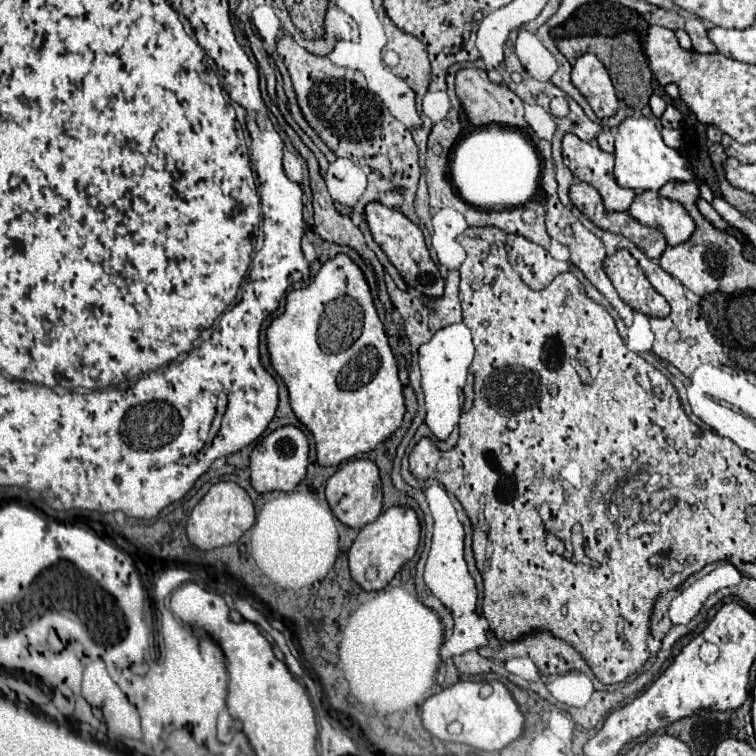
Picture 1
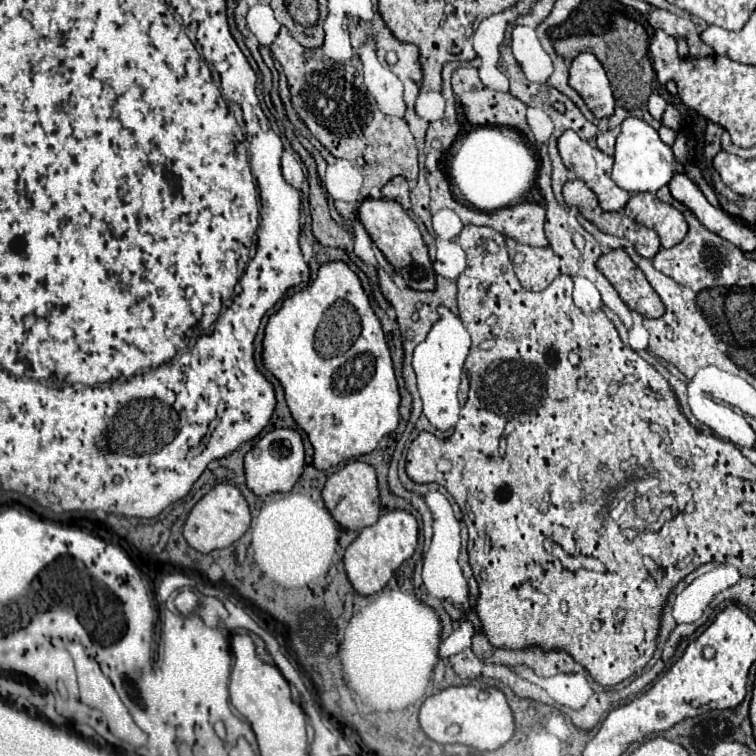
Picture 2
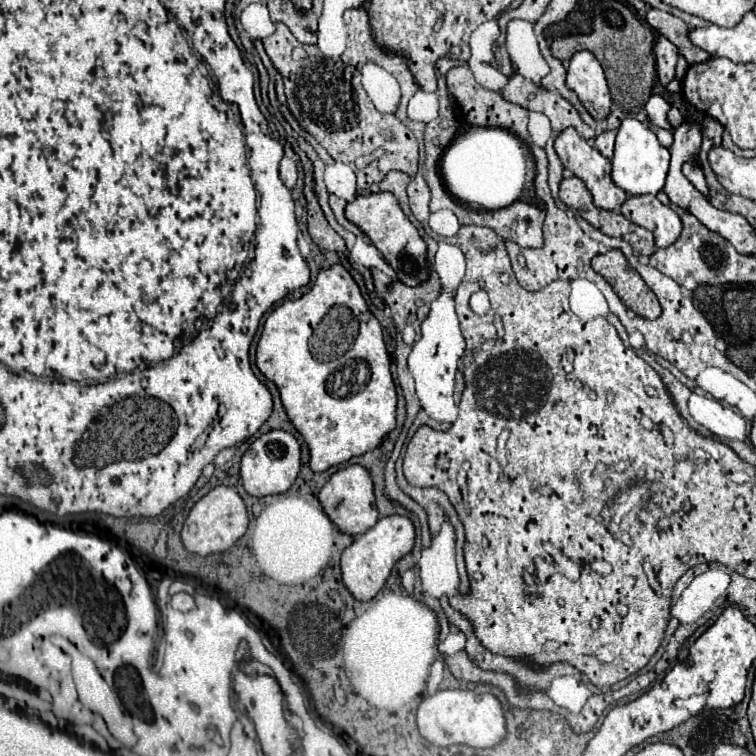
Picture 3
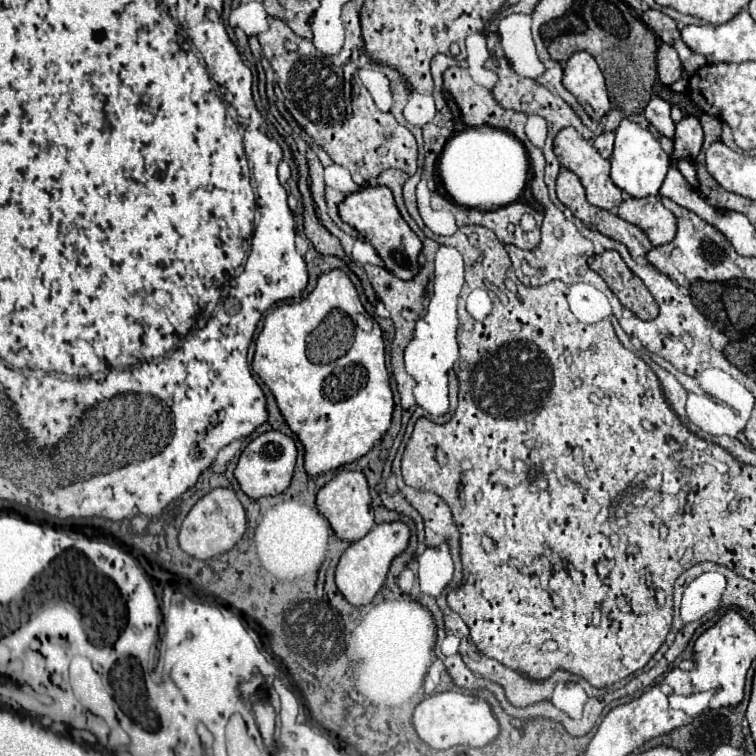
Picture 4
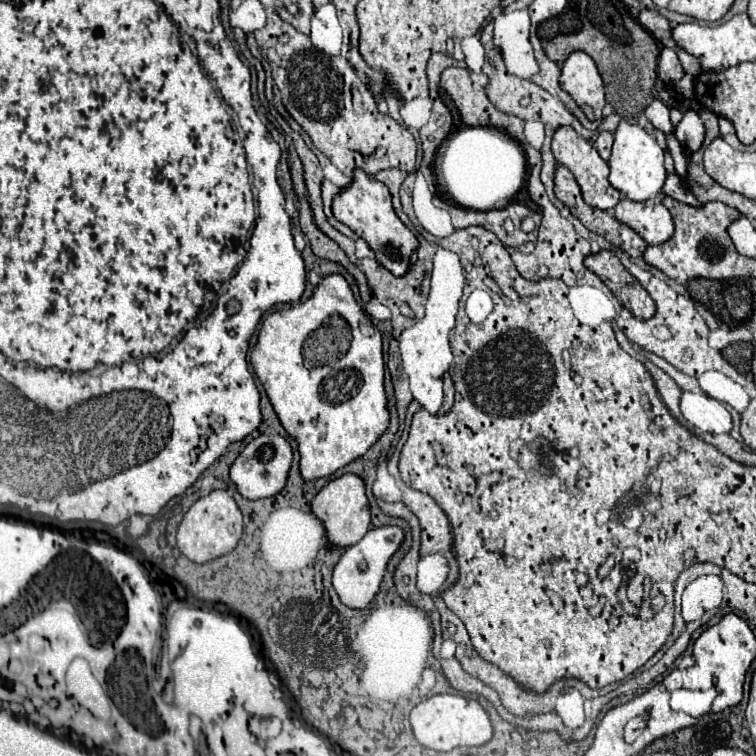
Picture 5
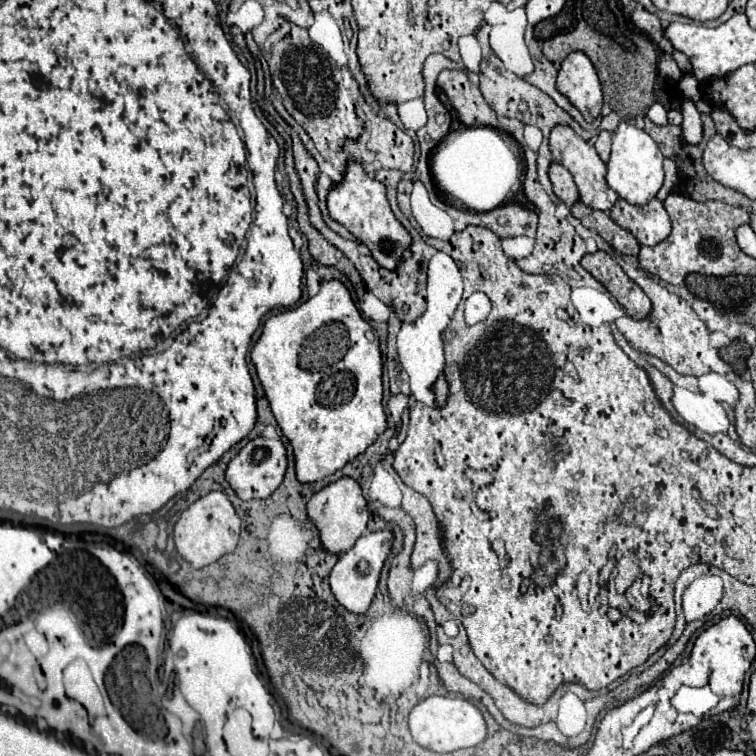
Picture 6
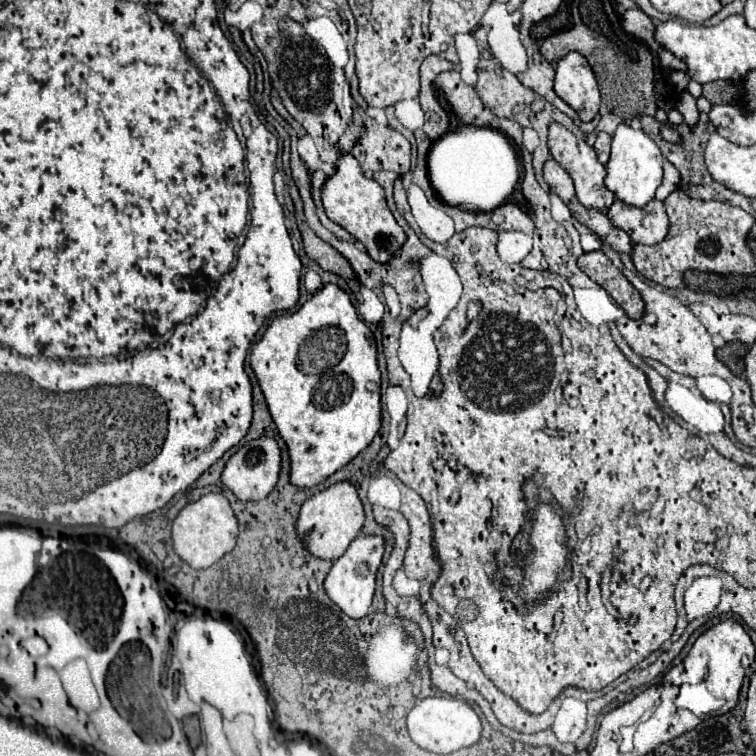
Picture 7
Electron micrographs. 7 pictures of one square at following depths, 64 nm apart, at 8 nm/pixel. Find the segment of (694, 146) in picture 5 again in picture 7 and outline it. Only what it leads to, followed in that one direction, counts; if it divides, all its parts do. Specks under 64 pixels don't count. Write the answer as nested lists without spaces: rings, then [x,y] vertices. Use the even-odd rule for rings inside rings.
[[[682,92],[680,94],[680,102],[678,102],[678,112],[684,116],[684,122],[690,128],[696,128],[696,120],[698,120],[698,108],[696,108],[696,100],[688,94]]]

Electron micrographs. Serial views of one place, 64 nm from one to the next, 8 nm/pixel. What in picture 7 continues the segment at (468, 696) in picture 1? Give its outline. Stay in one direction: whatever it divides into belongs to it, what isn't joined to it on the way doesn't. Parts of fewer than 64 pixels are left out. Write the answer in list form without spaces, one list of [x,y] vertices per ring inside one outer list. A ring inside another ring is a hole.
[[[432,696],[420,700],[408,714],[408,732],[410,738],[424,750],[436,752],[436,754],[450,754],[460,748],[472,746],[482,736],[482,722],[478,714],[472,710],[470,704],[466,704],[460,698],[454,696]]]

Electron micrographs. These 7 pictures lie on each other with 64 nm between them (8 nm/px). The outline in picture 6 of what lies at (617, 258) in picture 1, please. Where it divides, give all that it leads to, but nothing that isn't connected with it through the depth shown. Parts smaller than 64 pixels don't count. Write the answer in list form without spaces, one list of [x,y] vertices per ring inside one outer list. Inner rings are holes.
[[[598,250],[596,254],[586,254],[582,258],[582,266],[606,286],[606,290],[632,318],[644,318],[648,316],[648,312],[652,312],[652,302],[648,300],[644,290],[626,276],[626,272],[608,252]]]

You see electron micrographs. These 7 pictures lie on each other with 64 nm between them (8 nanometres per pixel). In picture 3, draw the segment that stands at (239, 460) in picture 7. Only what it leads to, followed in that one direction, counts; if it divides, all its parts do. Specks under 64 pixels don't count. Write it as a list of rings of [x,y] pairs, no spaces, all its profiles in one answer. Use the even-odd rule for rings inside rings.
[[[272,430],[262,434],[252,442],[252,446],[246,450],[242,456],[240,464],[240,478],[244,484],[244,490],[250,496],[262,498],[270,494],[282,494],[286,492],[298,478],[300,474],[300,442],[296,436],[292,436],[286,430]]]

